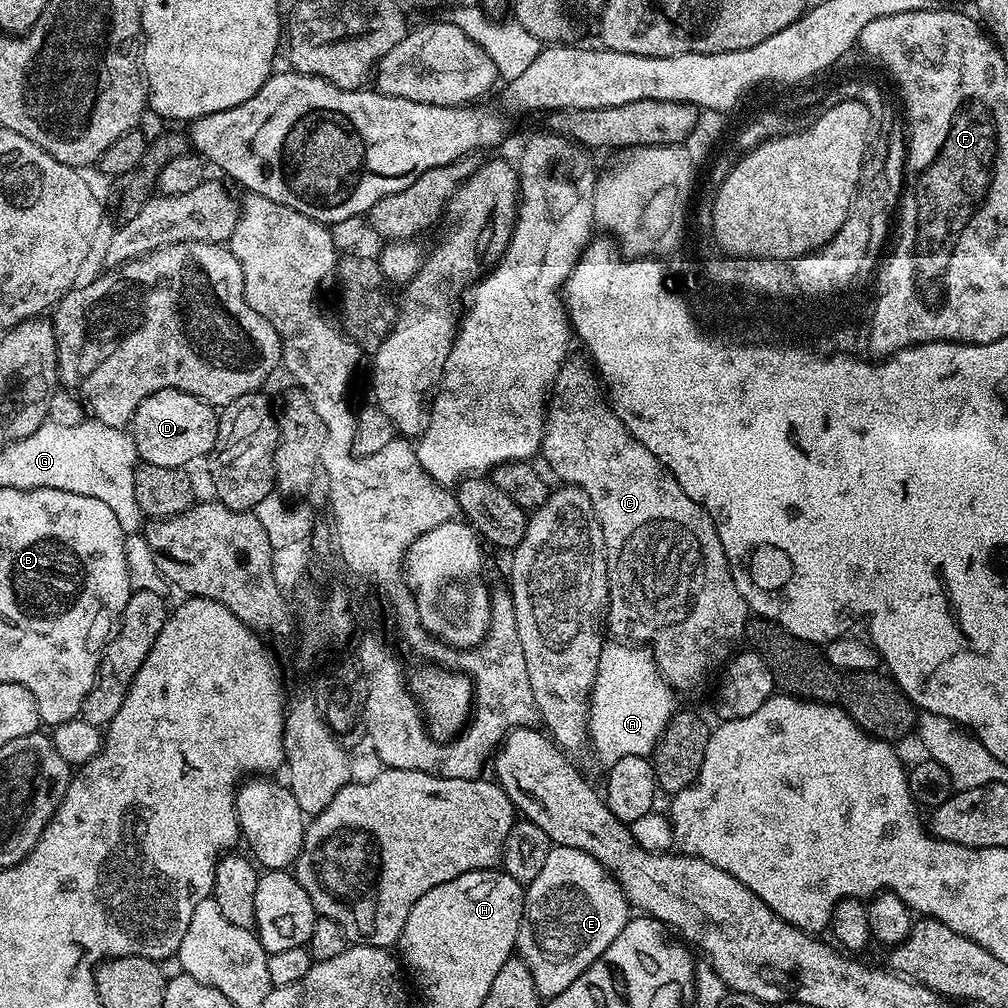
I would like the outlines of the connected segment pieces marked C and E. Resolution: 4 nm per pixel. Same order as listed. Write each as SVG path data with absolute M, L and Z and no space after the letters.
M575 358L565 360L560 372L556 375L555 382L552 383L550 403L546 409L546 419L544 421L542 457L544 456L545 462L552 467L553 474L560 479L560 482L573 488L581 488L594 506L594 514L602 530L604 553L608 563L607 631L611 635L613 632L616 635L613 637L619 638L621 641L631 642L637 646L647 646L652 653L652 657L656 659L656 665L661 676L667 680L668 685L680 694L692 692L715 668L716 671L723 669L724 665L732 659L738 648L736 643L745 639L750 619L750 609L742 598L742 594L738 594L738 586L734 586L734 578L728 568L728 559L722 550L722 542L716 533L716 524L709 518L708 511L698 502L691 500L682 490L682 486L678 486L678 482L672 477L672 473L665 468L664 463L653 452L646 450L646 446L642 446L642 442L638 442L626 430L623 422L616 417L611 403L602 395L597 373L587 363L585 364L580 360L575 360Z
M554 846L542 871L524 893L524 920L518 930L516 952L534 978L534 986L542 998L562 994L622 934L622 926L630 919L630 905L616 877L599 867L593 856L585 856L570 846Z

